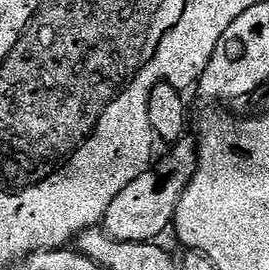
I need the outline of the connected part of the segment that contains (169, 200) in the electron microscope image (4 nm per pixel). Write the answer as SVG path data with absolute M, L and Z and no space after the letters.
M181 139L171 146L172 154L165 161L157 160L155 164L144 170L134 183L129 183L120 194L110 203L110 211L106 211L102 222L105 233L109 233L119 241L150 241L160 239L164 232L169 232L170 226L176 220L178 203L190 183L190 179L196 174L196 145L188 142L188 139Z

